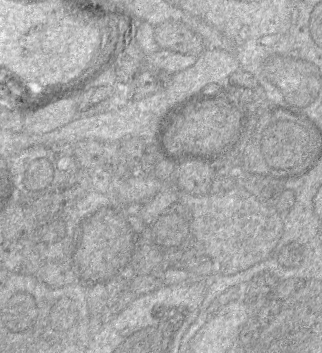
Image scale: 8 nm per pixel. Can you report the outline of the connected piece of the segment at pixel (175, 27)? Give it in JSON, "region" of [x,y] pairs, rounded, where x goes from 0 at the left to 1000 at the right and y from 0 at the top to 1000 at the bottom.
{"region":[[[512,59],[481,74],[481,116],[497,139],[618,159],[637,139],[634,113],[562,62]]]}

